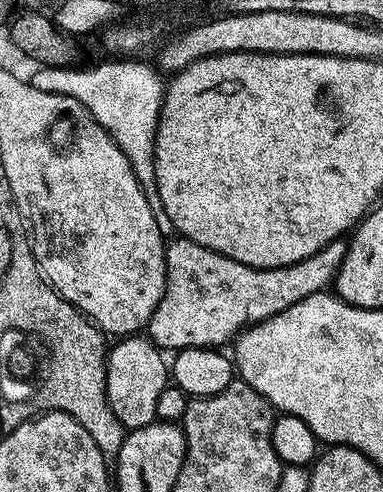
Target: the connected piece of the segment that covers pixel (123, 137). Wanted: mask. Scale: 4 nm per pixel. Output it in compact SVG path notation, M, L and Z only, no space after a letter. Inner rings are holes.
M111 60L103 62L92 70L78 68L55 69L45 66L36 69L36 74L29 78L31 85L38 90L54 94L68 94L81 104L85 104L88 114L113 136L115 143L125 152L125 160L133 168L133 176L137 176L137 184L141 184L141 192L145 192L145 200L149 200L149 209L153 211L153 220L157 220L157 228L161 228L164 236L172 233L173 227L165 208L161 204L161 196L157 192L157 172L155 171L155 133L159 123L159 113L163 107L164 79L154 65L146 66L139 60Z

